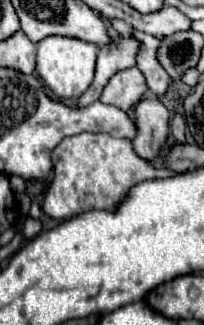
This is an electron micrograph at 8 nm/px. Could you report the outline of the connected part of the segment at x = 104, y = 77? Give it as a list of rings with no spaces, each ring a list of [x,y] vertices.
[[[117,35],[111,39],[109,45],[105,45],[105,49],[99,51],[97,55],[97,71],[95,71],[95,79],[89,85],[89,89],[81,95],[79,105],[85,107],[93,101],[99,99],[103,87],[107,85],[107,81],[121,69],[127,67],[135,67],[137,65],[137,53],[141,49],[141,41],[135,39],[133,35],[123,37]]]

